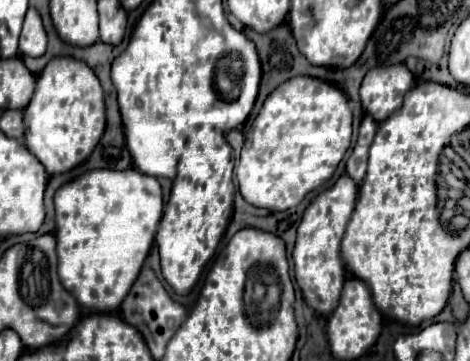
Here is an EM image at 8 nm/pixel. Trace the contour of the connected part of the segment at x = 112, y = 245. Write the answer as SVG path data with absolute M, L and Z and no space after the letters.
M93 169L79 179L63 185L55 195L57 213L57 255L59 255L59 279L63 287L77 299L81 307L111 313L117 311L129 287L135 283L145 257L153 245L161 215L163 215L163 191L155 177L141 175L137 169Z

